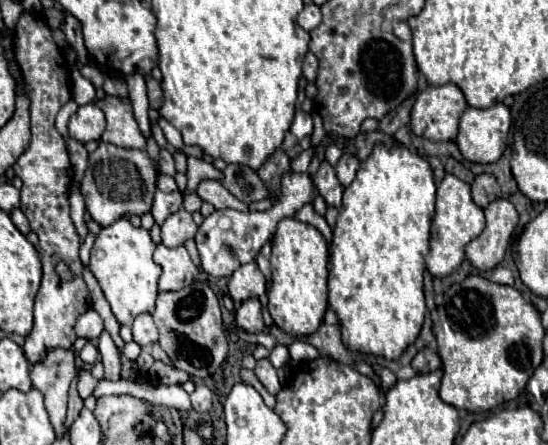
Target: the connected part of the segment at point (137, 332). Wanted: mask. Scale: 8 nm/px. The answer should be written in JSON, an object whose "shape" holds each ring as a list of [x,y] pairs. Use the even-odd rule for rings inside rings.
{"shape":[[[147,313],[137,317],[131,329],[133,329],[133,341],[137,341],[141,347],[147,347],[153,341],[157,341],[157,327],[153,323],[153,317]]]}

